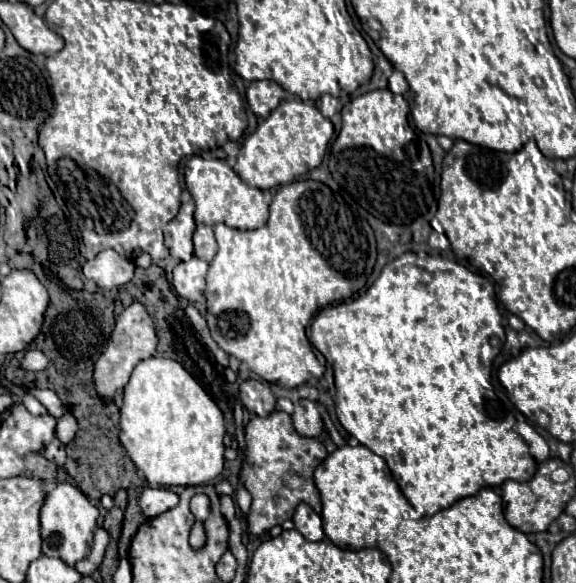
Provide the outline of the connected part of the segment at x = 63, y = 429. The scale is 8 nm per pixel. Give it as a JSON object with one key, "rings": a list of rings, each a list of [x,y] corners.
{"rings":[[[57,420],[57,438],[61,440],[63,446],[67,446],[77,432],[77,422],[75,420]]]}

